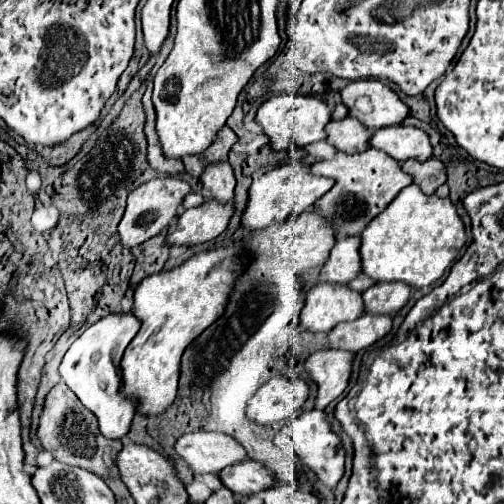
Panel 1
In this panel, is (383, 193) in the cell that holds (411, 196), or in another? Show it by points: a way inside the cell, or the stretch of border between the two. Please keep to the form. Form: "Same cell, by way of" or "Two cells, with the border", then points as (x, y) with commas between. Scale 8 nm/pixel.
Two cells, with the border (360, 235), (371, 220), (374, 220), (383, 210), (387, 209), (387, 206), (394, 201), (397, 194), (403, 188), (414, 183)

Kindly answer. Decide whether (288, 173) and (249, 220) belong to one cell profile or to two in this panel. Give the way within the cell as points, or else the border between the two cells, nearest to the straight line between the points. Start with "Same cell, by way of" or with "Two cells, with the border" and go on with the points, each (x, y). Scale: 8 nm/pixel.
Same cell, by way of (273, 183)

